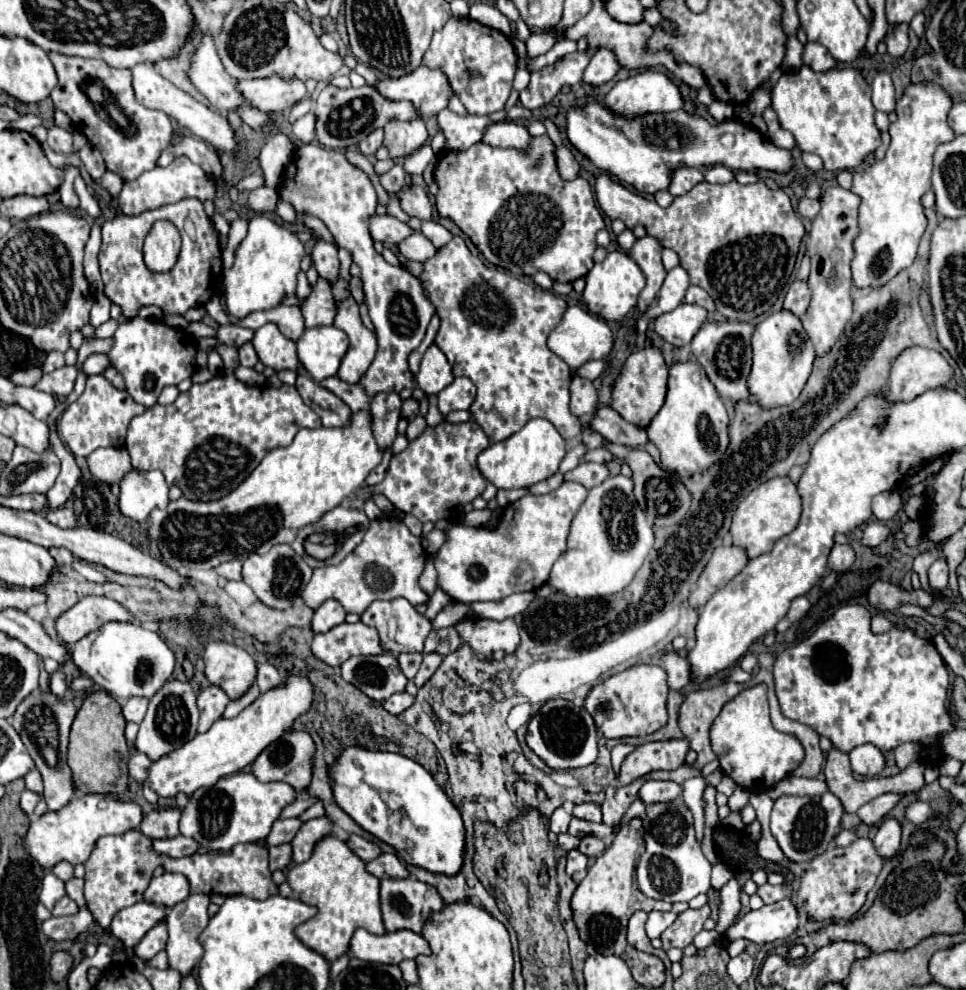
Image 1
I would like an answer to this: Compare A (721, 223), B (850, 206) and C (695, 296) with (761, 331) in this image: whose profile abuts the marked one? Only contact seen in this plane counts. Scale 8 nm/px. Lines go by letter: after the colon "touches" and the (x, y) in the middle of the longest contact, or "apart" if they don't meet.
A: touches (763, 315)
B: touches (808, 336)
C: apart

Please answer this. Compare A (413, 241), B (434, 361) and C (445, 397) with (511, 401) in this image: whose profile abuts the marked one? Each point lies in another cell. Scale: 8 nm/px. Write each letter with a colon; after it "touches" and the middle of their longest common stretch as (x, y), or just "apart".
A: touches (431, 257)
B: touches (446, 357)
C: touches (473, 384)

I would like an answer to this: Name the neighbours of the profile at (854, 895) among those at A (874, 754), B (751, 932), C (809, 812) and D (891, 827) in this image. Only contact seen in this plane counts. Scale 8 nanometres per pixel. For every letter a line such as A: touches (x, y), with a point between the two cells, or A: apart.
A: apart
B: touches (784, 898)
C: touches (820, 854)
D: touches (877, 850)

